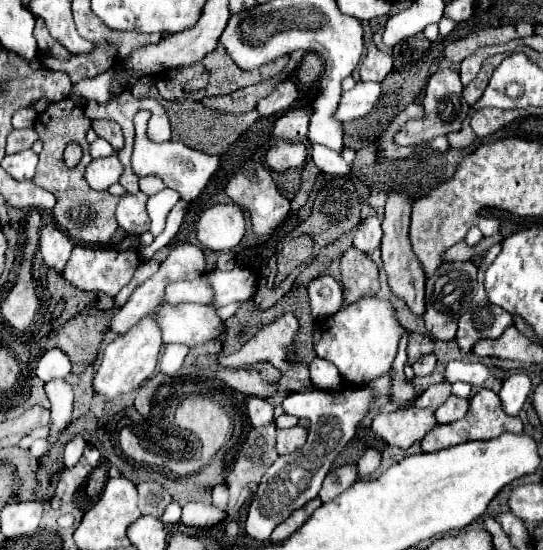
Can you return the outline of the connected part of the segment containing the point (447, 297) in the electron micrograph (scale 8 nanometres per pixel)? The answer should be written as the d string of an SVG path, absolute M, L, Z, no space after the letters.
M443 262L439 272L427 282L425 292L425 328L437 340L453 340L457 332L457 320L467 312L477 288L477 268L473 262Z

